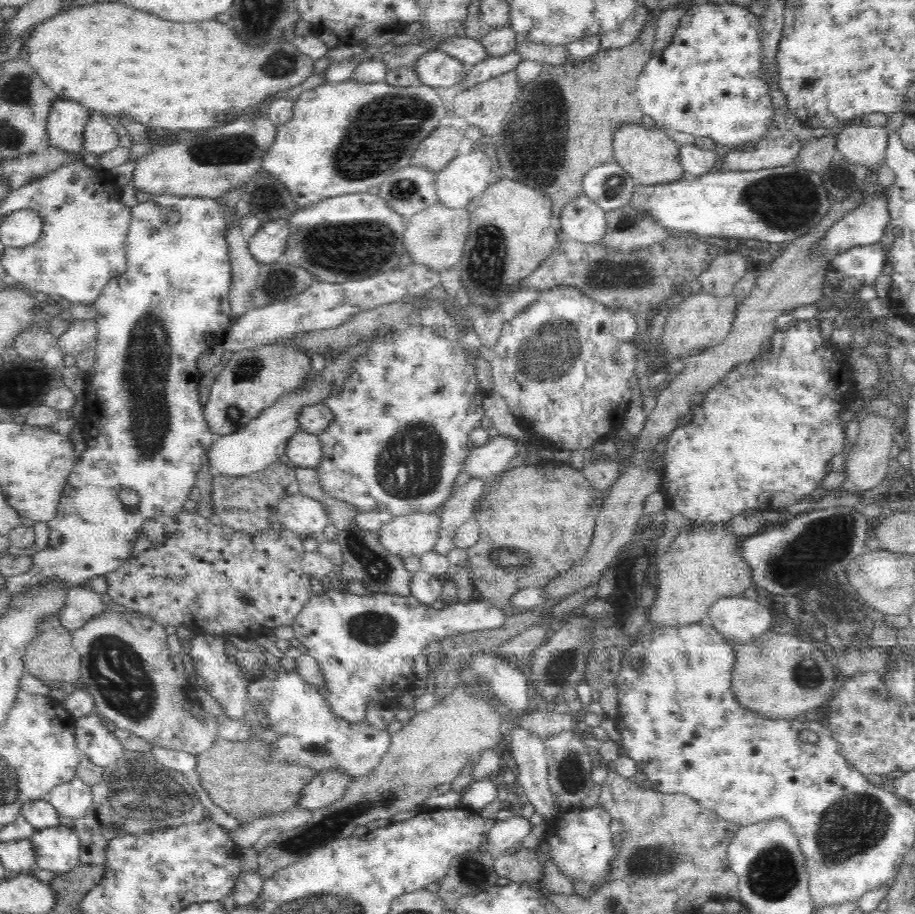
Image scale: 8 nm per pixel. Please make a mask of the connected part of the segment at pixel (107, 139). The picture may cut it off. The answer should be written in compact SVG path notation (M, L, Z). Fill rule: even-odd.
M92 114L84 128L83 150L91 155L104 154L118 147L118 133L112 128L106 115Z

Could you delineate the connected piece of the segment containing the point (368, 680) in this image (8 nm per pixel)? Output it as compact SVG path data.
M337 584L335 588L329 589L324 594L313 595L307 606L299 612L299 615L292 622L291 627L294 629L294 636L296 640L302 643L302 649L305 654L310 655L310 657L317 660L319 668L321 669L323 680L324 680L324 691L328 691L325 696L326 702L330 705L330 708L338 716L341 716L344 720L351 723L359 723L360 721L365 722L366 716L366 706L370 702L381 702L385 704L386 701L392 698L397 698L399 695L405 695L406 692L402 692L408 684L410 684L410 676L412 676L412 666L415 656L418 656L423 650L426 650L427 644L430 642L438 641L446 636L451 636L452 638L458 634L464 632L474 632L477 630L491 629L500 627L504 624L509 616L504 614L502 609L497 608L497 606L491 606L484 601L470 601L467 604L462 604L462 602L454 602L441 610L436 610L432 605L421 604L417 601L414 596L398 596L395 594L374 594L369 593L368 596L358 596L358 594L351 594L348 586L343 584Z

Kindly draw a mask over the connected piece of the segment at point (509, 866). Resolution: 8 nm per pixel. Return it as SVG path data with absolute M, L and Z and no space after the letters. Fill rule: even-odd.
M521 845L516 846L514 853L504 852L496 857L493 867L499 877L514 882L539 881L545 869L536 850Z

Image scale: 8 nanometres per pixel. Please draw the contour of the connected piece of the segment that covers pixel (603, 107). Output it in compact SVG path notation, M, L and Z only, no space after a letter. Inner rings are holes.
M659 11L654 12L646 20L646 26L642 28L640 36L629 46L601 49L584 60L571 59L564 65L546 64L538 78L520 88L512 109L506 116L506 122L504 122L504 126L508 126L508 128L500 132L502 138L496 144L496 156L500 160L502 176L528 184L530 188L552 198L552 210L554 210L552 216L554 218L560 218L560 214L562 214L560 210L570 200L575 200L583 194L584 176L592 167L614 160L614 132L622 124L640 124L644 114L636 112L636 82L637 77L644 70L645 64L654 57L652 48L658 13ZM594 62L598 64L598 72L592 70Z

